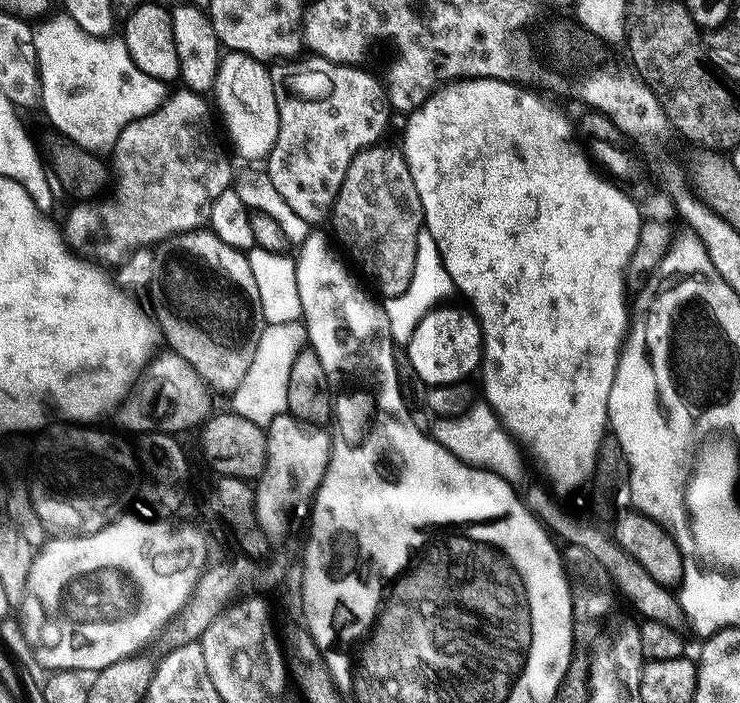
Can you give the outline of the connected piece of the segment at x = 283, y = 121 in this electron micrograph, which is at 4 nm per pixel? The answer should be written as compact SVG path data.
M312 58L305 68L290 73L285 80L279 74L273 75L280 125L278 138L266 158L266 171L270 182L274 182L274 190L286 198L286 206L290 206L290 210L294 210L294 214L310 226L319 225L316 224L319 220L329 219L330 209L346 178L350 162L363 148L373 147L388 128L390 105L385 85L381 81L379 84L364 70L360 66L331 64L329 60Z

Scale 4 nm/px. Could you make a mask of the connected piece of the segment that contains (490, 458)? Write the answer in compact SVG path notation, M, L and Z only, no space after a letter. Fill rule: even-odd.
M473 402L466 410L466 414L449 420L437 419L435 423L436 425L430 428L432 439L455 454L462 463L498 474L517 490L523 489L529 483L528 468L524 465L525 453L518 447L512 435L504 429L496 412L487 402Z

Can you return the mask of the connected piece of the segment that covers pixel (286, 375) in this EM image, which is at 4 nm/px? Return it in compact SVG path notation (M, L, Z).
M303 323L267 324L258 338L258 350L254 350L254 359L250 362L250 370L246 370L246 378L231 393L231 411L249 419L258 427L267 429L274 418L288 412L288 387L290 386L290 366L294 366L294 358L308 344L308 329Z

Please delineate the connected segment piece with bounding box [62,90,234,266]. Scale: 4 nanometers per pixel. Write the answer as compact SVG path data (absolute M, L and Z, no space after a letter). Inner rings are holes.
M179 91L173 96L171 93L150 114L127 124L122 134L118 134L116 145L110 150L110 191L95 202L73 203L76 205L69 210L64 224L62 220L62 240L71 251L104 266L119 266L138 248L155 246L170 236L194 232L208 224L214 198L233 183L232 164L216 141L212 129L214 112L209 101L207 104L201 93Z

